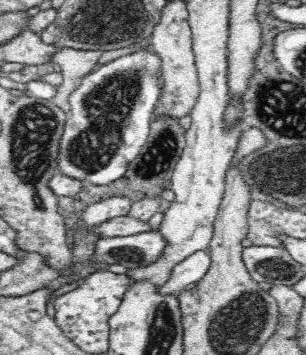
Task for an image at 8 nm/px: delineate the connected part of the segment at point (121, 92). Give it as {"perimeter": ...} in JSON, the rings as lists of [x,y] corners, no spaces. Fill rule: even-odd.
{"perimeter":[[[140,49],[95,68],[81,78],[79,85],[69,97],[71,109],[60,138],[58,166],[56,166],[58,173],[82,180],[85,184],[102,186],[117,181],[126,172],[129,164],[141,153],[142,146],[146,144],[149,137],[153,110],[161,95],[160,83],[158,83],[161,68],[162,61],[158,53]]]}

